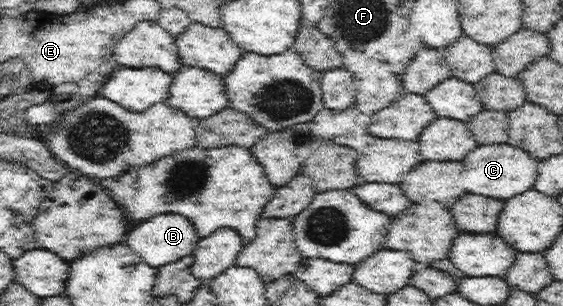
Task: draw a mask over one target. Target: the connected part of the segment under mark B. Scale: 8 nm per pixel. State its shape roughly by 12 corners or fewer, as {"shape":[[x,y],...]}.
{"shape":[[185,215],[135,222],[127,245],[151,267],[191,255],[199,237]]}

